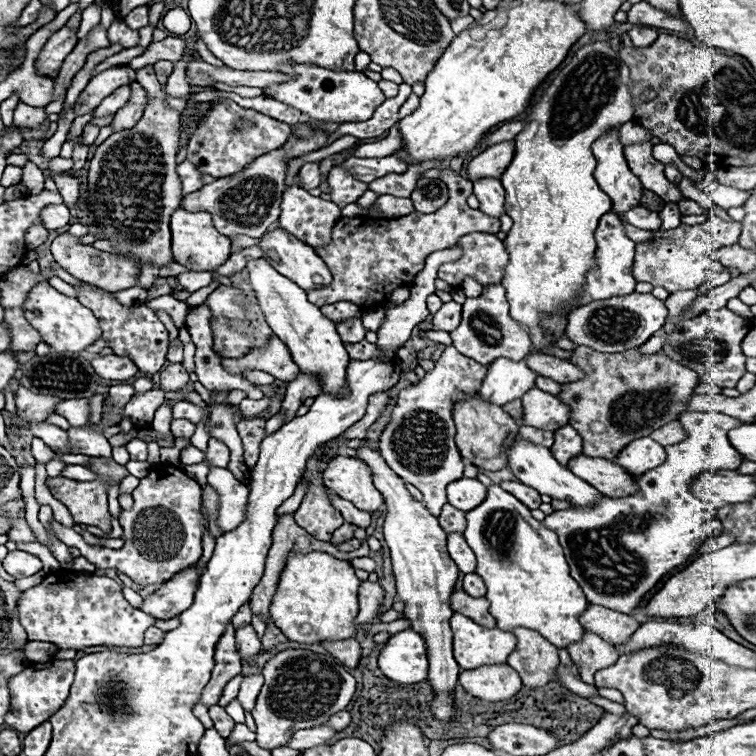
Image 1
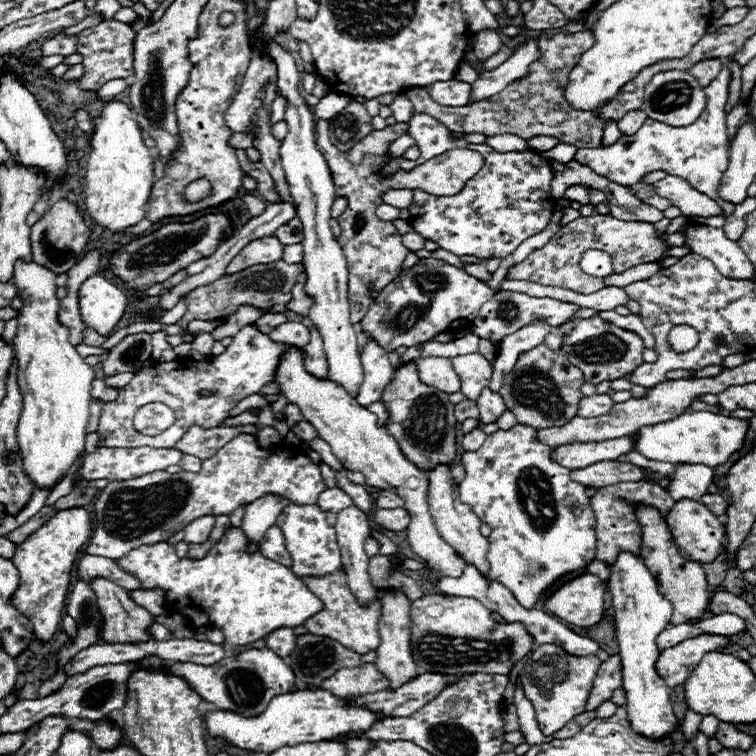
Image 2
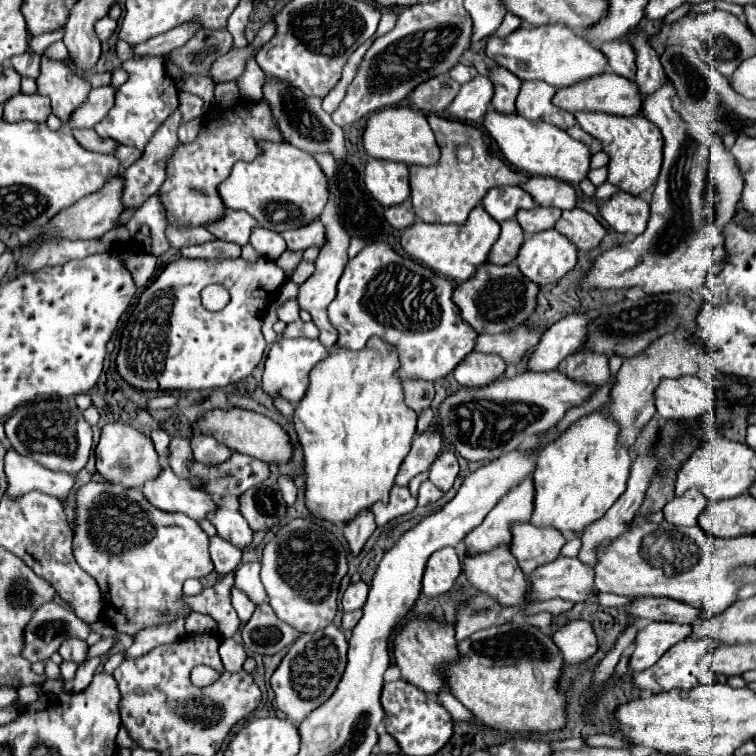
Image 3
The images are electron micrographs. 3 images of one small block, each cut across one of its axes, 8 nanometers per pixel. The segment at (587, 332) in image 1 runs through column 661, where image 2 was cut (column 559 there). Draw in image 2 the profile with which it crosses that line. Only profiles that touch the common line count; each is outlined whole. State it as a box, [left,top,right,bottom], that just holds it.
[472,290,580,342]

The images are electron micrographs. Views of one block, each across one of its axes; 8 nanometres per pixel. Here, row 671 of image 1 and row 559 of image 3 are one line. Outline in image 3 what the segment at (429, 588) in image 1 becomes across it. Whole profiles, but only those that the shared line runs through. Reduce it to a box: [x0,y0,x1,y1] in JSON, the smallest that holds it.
[422,548,462,598]

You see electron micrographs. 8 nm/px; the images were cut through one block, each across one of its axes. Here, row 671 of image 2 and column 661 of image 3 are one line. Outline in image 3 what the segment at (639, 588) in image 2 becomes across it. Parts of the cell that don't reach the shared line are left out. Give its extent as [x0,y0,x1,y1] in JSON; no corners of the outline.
[630,622,692,672]

